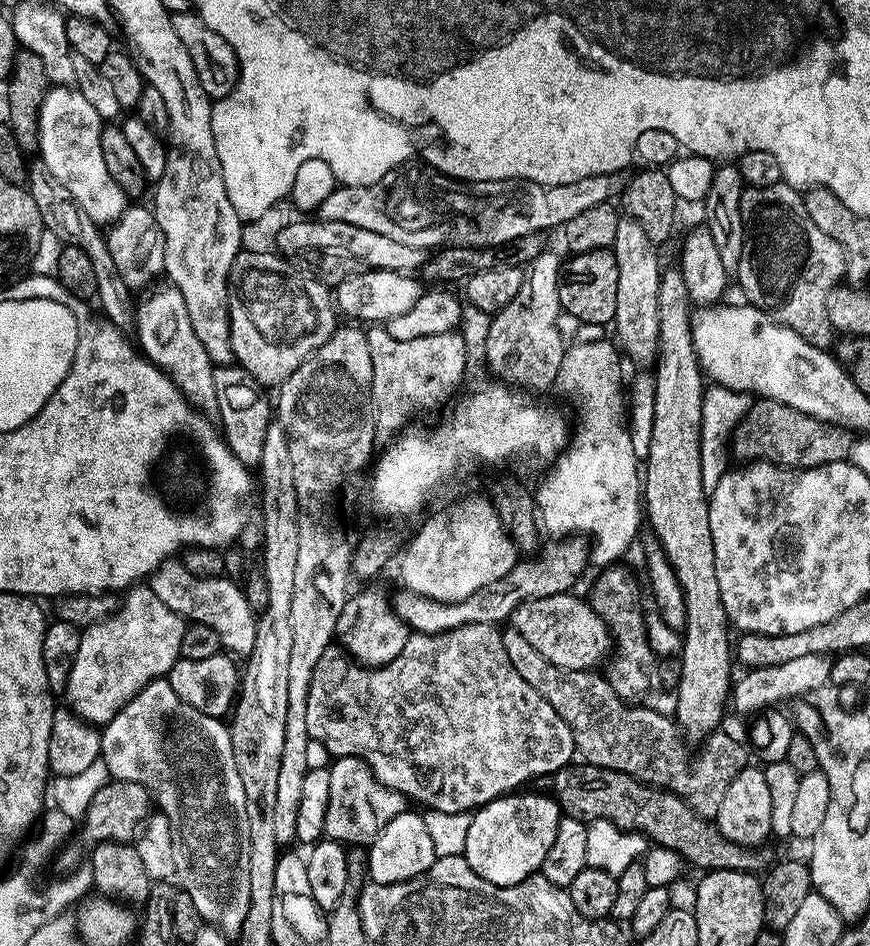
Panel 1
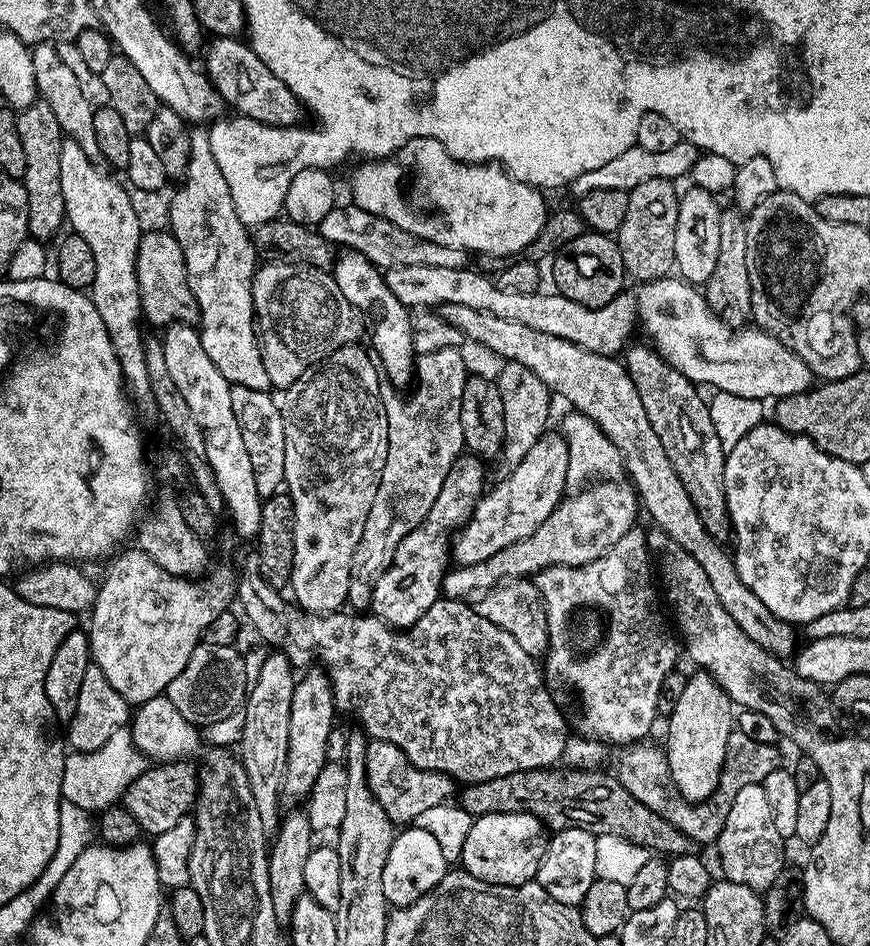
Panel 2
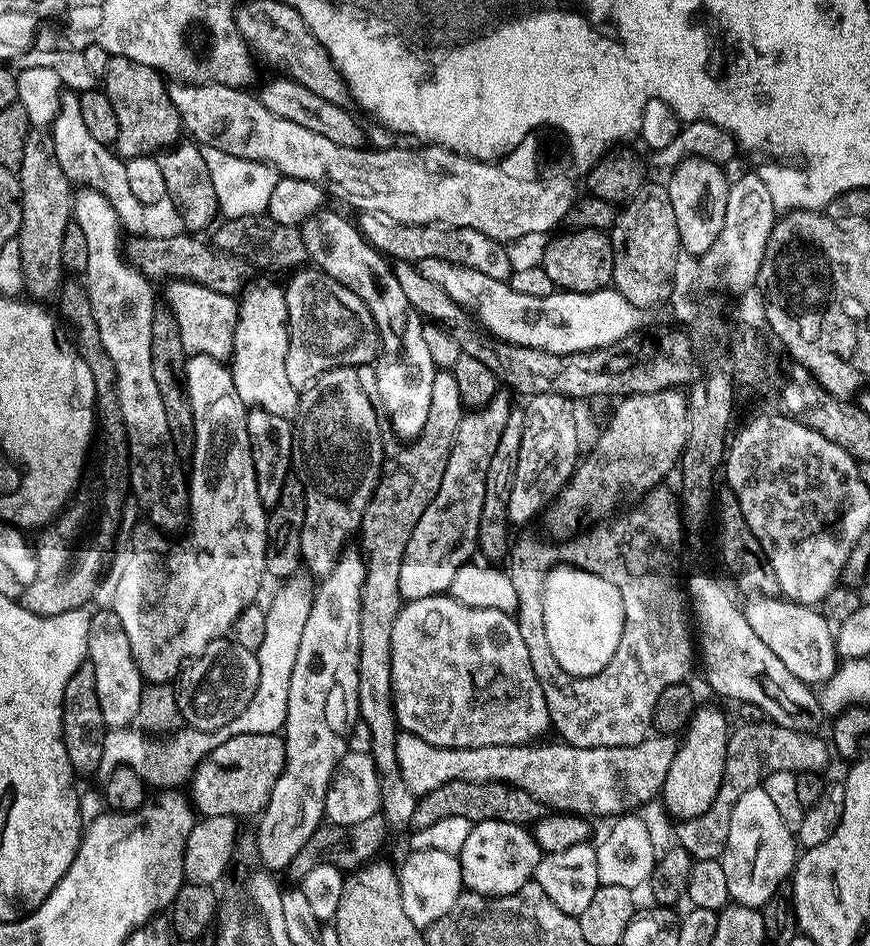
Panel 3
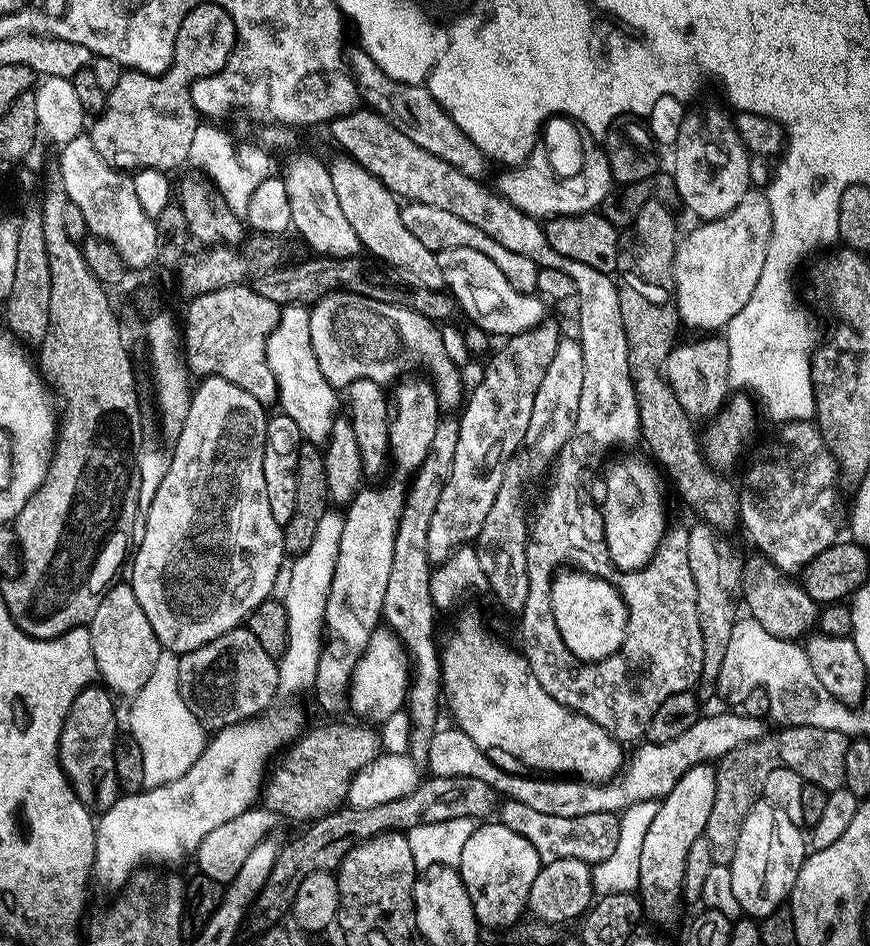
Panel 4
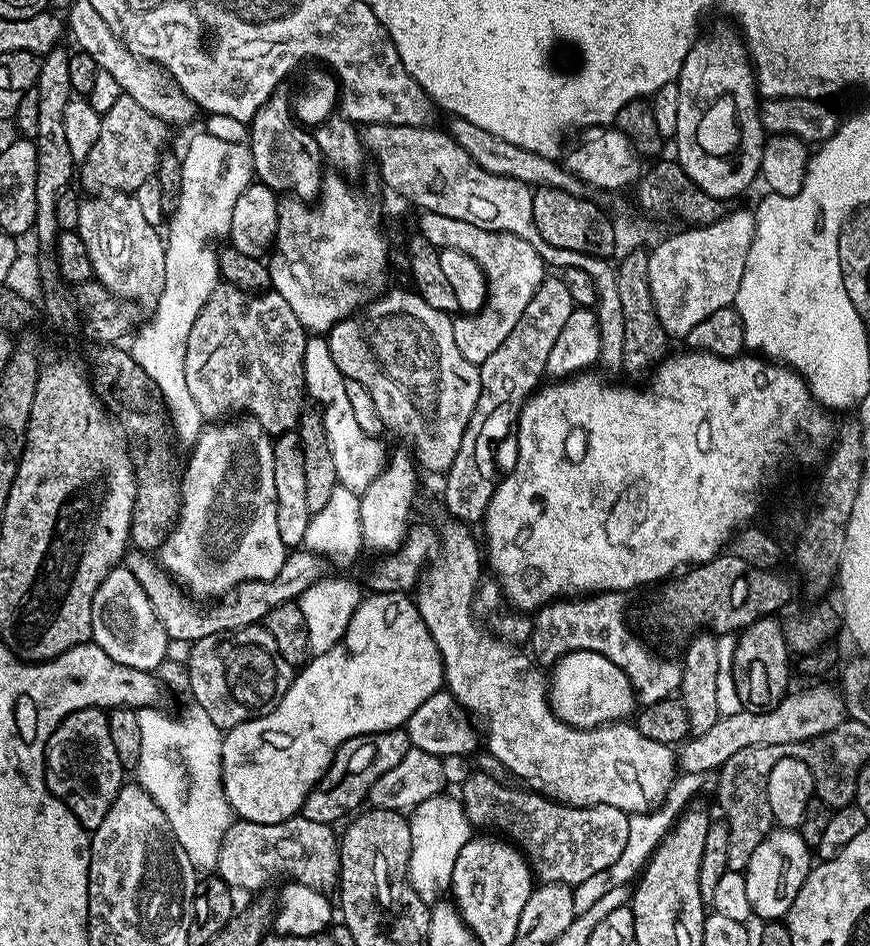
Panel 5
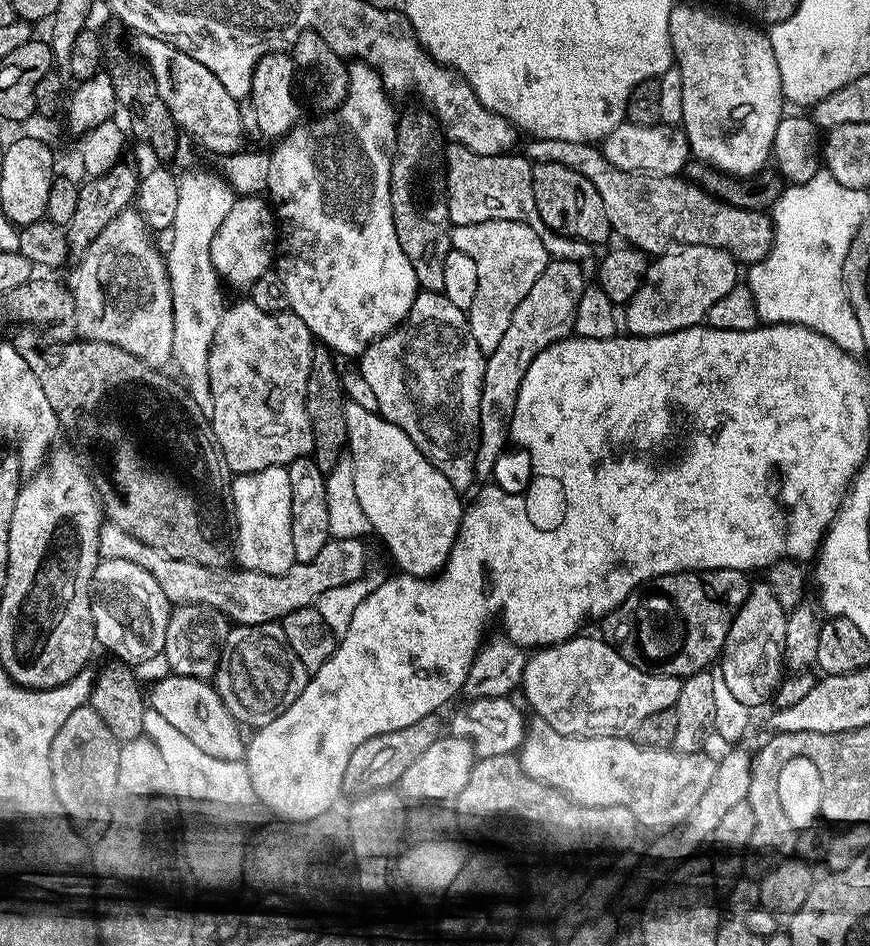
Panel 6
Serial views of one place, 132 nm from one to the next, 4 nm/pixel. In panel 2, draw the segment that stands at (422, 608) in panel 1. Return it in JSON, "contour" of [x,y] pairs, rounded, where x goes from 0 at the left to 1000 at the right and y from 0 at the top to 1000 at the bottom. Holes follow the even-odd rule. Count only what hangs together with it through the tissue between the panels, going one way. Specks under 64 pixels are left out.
{"contour":[[[693,507],[679,511],[645,529],[609,569],[582,577],[567,589],[559,590],[557,594],[516,601],[509,611],[507,629],[511,633],[536,634],[540,632],[538,630],[561,625],[582,613],[607,611],[636,597],[662,600],[689,592],[716,564],[730,557],[731,541],[734,542],[734,539],[734,524],[723,508]]]}

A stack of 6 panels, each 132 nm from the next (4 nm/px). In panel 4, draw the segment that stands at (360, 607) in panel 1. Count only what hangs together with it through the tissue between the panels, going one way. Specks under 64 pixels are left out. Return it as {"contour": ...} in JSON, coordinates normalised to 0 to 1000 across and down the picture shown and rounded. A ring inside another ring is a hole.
{"contour":[[[626,336],[622,342],[600,353],[583,356],[576,363],[579,365],[576,366],[575,372],[570,370],[564,373],[566,382],[556,389],[556,399],[548,404],[544,414],[541,411],[528,437],[529,462],[522,476],[522,493],[508,518],[508,526],[503,526],[503,535],[499,535],[499,548],[494,548],[492,591],[498,597],[507,596],[523,579],[530,579],[532,575],[543,575],[554,560],[554,552],[559,552],[559,543],[563,535],[568,535],[568,522],[572,522],[572,514],[577,514],[579,494],[592,483],[589,481],[593,477],[599,477],[614,428],[614,419],[628,396],[628,391],[631,390],[632,383],[636,382],[637,372],[641,369],[645,358],[643,345],[634,336]]]}

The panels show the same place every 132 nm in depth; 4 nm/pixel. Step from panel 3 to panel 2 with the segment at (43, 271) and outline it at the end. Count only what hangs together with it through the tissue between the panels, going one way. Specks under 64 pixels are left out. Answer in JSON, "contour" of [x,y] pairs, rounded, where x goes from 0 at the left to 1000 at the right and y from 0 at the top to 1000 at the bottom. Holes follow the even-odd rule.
{"contour":[[[49,104],[24,115],[18,124],[21,147],[29,160],[29,179],[23,187],[31,205],[31,241],[38,253],[55,255],[75,236],[75,214],[71,211],[70,190],[67,172],[70,150],[74,147],[67,125]]]}

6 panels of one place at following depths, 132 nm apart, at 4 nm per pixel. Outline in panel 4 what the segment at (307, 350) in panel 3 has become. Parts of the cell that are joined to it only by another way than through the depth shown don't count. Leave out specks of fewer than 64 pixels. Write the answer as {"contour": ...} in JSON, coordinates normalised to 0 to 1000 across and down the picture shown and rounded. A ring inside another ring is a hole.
{"contour":[[[387,308],[378,310],[377,313],[357,322],[354,335],[356,336],[356,362],[361,377],[366,381],[366,390],[374,397],[375,404],[382,406],[385,411],[399,411],[400,406],[411,400],[425,400],[425,404],[446,408],[459,403],[466,395],[472,394],[469,393],[472,389],[489,389],[493,393],[491,396],[501,412],[501,421],[507,432],[524,433],[530,430],[536,419],[536,410],[533,414],[533,406],[529,403],[530,390],[520,382],[517,374],[513,374],[513,368],[508,366],[506,347],[485,332],[463,326],[461,322],[414,313],[411,310]]]}

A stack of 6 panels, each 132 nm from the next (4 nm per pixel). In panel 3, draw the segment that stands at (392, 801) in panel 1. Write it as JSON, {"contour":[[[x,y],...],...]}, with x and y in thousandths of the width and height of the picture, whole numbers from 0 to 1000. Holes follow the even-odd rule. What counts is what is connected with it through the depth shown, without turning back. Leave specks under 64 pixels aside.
{"contour":[[[461,773],[455,780],[455,805],[462,827],[475,841],[489,841],[513,827],[572,827],[590,829],[614,839],[626,855],[672,865],[726,860],[739,850],[757,842],[779,785],[777,778],[746,777],[729,789],[705,791],[662,791],[659,786],[587,786],[548,791],[509,791],[494,789],[476,776]]]}

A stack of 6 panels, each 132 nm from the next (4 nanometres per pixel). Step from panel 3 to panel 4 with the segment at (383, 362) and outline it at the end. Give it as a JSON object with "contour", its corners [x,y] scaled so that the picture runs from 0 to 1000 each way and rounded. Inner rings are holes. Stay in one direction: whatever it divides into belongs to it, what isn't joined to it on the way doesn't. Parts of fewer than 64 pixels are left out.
{"contour":[[[340,165],[324,181],[329,197],[329,206],[333,211],[334,240],[360,262],[367,271],[413,272],[416,263],[411,247],[393,226],[393,217],[389,215],[389,205],[384,205],[384,192],[379,192],[378,177],[361,165]],[[474,400],[461,401],[449,411],[446,441],[448,490],[455,494],[457,502],[466,505],[472,504],[485,493],[485,488],[490,488],[490,480],[494,480],[494,471],[499,467],[499,455],[503,455],[503,446],[508,442],[508,432],[495,405],[491,401],[469,401]]]}

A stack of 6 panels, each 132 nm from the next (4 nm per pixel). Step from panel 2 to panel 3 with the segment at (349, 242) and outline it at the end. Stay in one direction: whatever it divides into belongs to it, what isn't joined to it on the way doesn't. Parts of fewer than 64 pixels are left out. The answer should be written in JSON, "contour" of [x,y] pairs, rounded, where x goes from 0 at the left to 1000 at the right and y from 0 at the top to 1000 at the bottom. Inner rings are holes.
{"contour":[[[429,224],[417,225],[413,230],[415,233],[411,233],[411,240],[423,253],[423,257],[429,258],[438,268],[452,276],[482,277],[490,273],[508,273],[580,298],[586,296],[591,286],[584,262],[553,243],[507,240],[505,237],[464,238]]]}

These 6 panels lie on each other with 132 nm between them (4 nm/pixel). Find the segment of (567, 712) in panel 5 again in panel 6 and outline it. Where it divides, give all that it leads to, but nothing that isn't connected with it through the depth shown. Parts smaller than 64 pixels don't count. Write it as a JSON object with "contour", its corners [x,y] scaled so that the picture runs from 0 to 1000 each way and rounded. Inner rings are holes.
{"contour":[[[663,670],[655,677],[636,681],[632,685],[613,688],[605,700],[600,720],[600,733],[615,756],[622,757],[641,776],[668,778],[675,782],[701,780],[702,778],[725,779],[733,763],[740,762],[746,755],[756,755],[756,751],[776,748],[782,733],[783,716],[739,710],[737,706],[724,704],[715,691],[703,686],[703,682],[693,674],[684,677],[680,672]]]}

